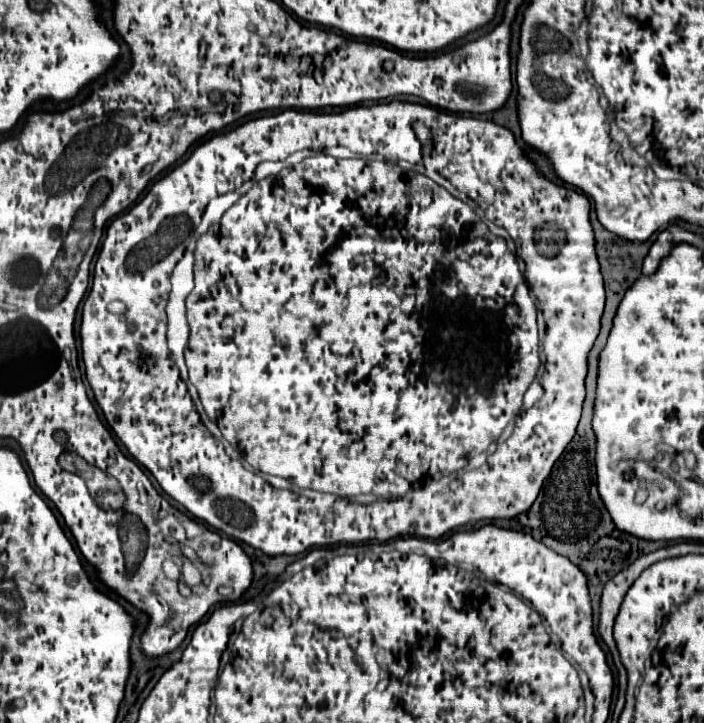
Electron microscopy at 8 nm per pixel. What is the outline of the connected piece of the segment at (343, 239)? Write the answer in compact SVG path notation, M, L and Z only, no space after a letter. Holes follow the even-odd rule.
M391 100L391 102L371 102L371 104L359 104L359 106L351 106L351 108L347 108L347 110L343 110L343 112L337 112L337 114L319 114L319 112L307 112L307 110L305 110L305 112L303 112L303 110L283 110L283 112L279 112L279 114L273 114L273 115L271 115L271 116L261 116L261 118L255 118L255 120L247 120L247 122L245 122L245 124L239 124L239 126L237 126L237 128L233 128L233 130L229 130L229 132L223 132L223 134L215 134L215 136L211 136L211 138L207 138L207 140L203 140L203 142L199 142L199 144L197 144L197 148L195 148L195 150L193 150L193 154L191 154L191 156L189 156L189 158L187 158L187 160L185 160L185 162L183 162L183 164L179 164L179 166L177 166L177 168L173 168L173 170L171 170L171 172L169 172L169 174L167 174L167 176L163 176L163 178L161 178L161 180L157 180L157 182L155 182L155 184L153 184L153 188L151 188L151 190L149 190L149 194L147 194L147 196L145 196L145 198L143 198L143 200L139 200L139 202L137 202L137 204L135 204L135 206L133 206L133 208L131 208L131 210L127 210L127 212L125 212L125 214L121 214L121 216L117 216L117 218L115 218L115 220L113 220L113 222L111 222L111 226L109 226L109 228L107 228L107 236L105 236L105 242L103 242L103 246L101 246L101 250L99 250L99 256L97 256L97 262L95 262L95 274L93 274L93 284L91 284L91 290L89 290L89 294L87 294L87 298L85 298L85 302L83 302L83 318L81 318L81 328L79 328L79 334L81 334L81 350L83 350L83 362L85 362L85 368L87 368L87 380L89 380L89 386L91 386L91 390L93 390L93 394L95 394L95 400L97 400L97 404L99 404L99 406L101 406L101 410L103 410L103 414L105 414L105 420L107 420L107 424L108 424L108 425L109 425L109 427L110 427L110 429L111 429L111 430L112 430L112 432L113 432L113 434L114 434L114 435L115 435L115 436L116 436L116 438L118 438L118 439L119 439L119 440L121 440L121 442L123 442L123 444L125 444L125 448L129 448L129 452L131 452L131 454L133 454L133 458L135 458L135 460L139 460L139 464L143 464L143 466L147 466L147 470L149 470L149 472L151 472L151 474L153 474L153 476L155 476L155 480L157 480L157 482L159 482L159 486L161 486L161 488L163 488L163 492L165 492L165 494L169 494L169 496L171 496L171 498L173 498L173 500L175 500L175 502L179 502L179 504L181 504L181 506L185 506L185 508L187 508L187 510L189 510L189 512L191 512L191 514L193 514L193 516L195 516L195 518L197 518L197 520L201 520L201 522L205 522L205 524L209 524L209 526L213 526L213 528L217 528L217 530L221 530L221 532L223 532L223 534L227 534L227 536L229 536L229 538L233 538L233 540L239 540L239 542L245 542L245 544L249 544L249 546L251 546L251 548L255 548L255 550L261 550L261 552L265 552L265 554L271 554L271 556L275 556L275 554L301 554L301 552L305 552L305 550L307 550L307 548L309 548L309 546L331 546L331 544L341 544L341 542L345 542L345 544L351 544L351 542L367 542L367 540L381 540L381 542L387 542L387 540L391 540L391 538L397 538L397 536L419 536L419 538L429 538L429 540L437 540L437 538L441 538L441 536L443 536L443 534L447 534L447 532L451 532L451 530L453 530L453 528L459 528L459 526L465 526L465 524L469 524L469 522L477 522L477 520L495 520L495 519L510 519L510 518L515 518L515 516L517 516L517 514L521 514L521 512L525 512L525 510L529 510L529 508L531 508L531 504L533 504L533 502L535 502L535 498L537 498L537 494L539 494L539 490L541 490L541 486L543 486L543 482L545 482L545 478L547 478L547 476L549 476L549 472L551 472L551 468L553 468L553 464L555 464L555 458L559 458L559 456L561 456L561 454L563 454L563 450L565 450L565 446L567 446L567 444L569 444L569 442L571 442L571 440L573 440L573 434L575 434L575 428L577 428L577 422L579 422L579 416L581 416L581 404L583 404L583 398L585 398L585 384L583 384L583 380L585 380L585 376L587 376L587 352L589 352L589 350L591 350L591 346L593 346L593 342L595 342L595 338L597 338L597 334L599 334L599 320L601 320L601 314L603 314L603 306L605 306L605 290L603 290L603 278L601 278L601 268L599 268L599 262L597 262L597 254L595 254L595 242L593 242L593 228L591 228L591 222L589 222L589 200L587 200L587 198L585 198L585 196L583 196L583 194L579 194L579 192L575 192L575 190L569 190L569 188L565 188L565 186L561 186L561 184L555 184L555 182L551 182L551 180L547 180L547 178L545 178L545 176L543 176L543 174L541 174L541 172L539 172L539 168L537 168L537 166L535 166L535 162L533 162L533 160L529 160L529 158L527 158L527 154L525 154L525 150L523 150L523 148L519 148L519 144L517 144L517 142L515 142L515 138L513 138L513 132L511 132L511 130L509 130L509 128L505 128L505 126L499 126L499 124L495 124L495 122L487 122L487 120L477 120L477 118L465 118L465 116L453 116L453 114L445 114L445 112L439 112L439 110L437 110L437 108L433 108L433 106L425 106L425 104L417 104L417 102L405 102L405 100ZM417 118L427 118L427 128L429 128L429 130L431 130L431 134L433 134L433 150L431 150L431 154L429 154L429 156L427 156L427 164L425 164L425 154L423 154L423 152L421 152L421 142L419 142L419 138L417 138L417 136L415 136L415 132L413 132L413 126L411 126L411 124L413 124L413 122L415 122L415 120L417 120ZM287 156L288 156L288 158L290 158L290 162L288 162L288 164L290 164L290 165L293 165L293 166L289 166L289 165L288 165L288 164L286 164L286 163L284 163L284 162L282 162L282 161L281 161L281 162L268 162L268 161L266 161L266 162L265 162L265 161L264 161L264 162L263 162L263 160L285 160L285 158L287 158ZM465 194L467 194L467 196L469 196L469 198L473 198L473 200L475 200L475 202L477 202L477 204L479 204L479 208L483 208L483 210L485 210L485 214L487 214L487 220L491 220L491 222L495 222L495 224L499 224L499 226L503 226L503 228L505 228L505 230L507 230L507 232L509 232L509 236L511 236L511 238L515 238L515 244L517 244L517 254L519 254L519 256L521 256L521 258L523 258L523 262L525 262L525 278L527 278L527 282L529 282L529 286L527 286L527 282L525 282L525 278L523 278L523 274L521 274L521 270L519 270L519 260L517 260L517 256L515 256L515 254L513 254L513 252L511 252L511 250L509 250L509 248L507 248L507 242L505 242L505 240L503 240L503 238L499 238L499 236L495 236L495 234L489 234L489 232L487 232L487 234L483 234L483 236L481 236L481 234L479 234L479 230L477 230L477 222L481 222L481 218L477 218L477 216L473 216L473 214L475 214L475 212L473 212L473 208L471 208L471 206L469 206L469 204L468 204L468 202L467 202L467 201L468 201L468 200L471 200L471 199L469 199L469 198L468 198L468 197L467 197L467 196L466 196L466 195L465 195ZM539 218L553 218L553 222L557 222L557 224L559 224L559 228L563 228L563 232L561 232L561 234L563 234L563 238L559 238L559 240L561 240L561 242L563 242L563 244L561 244L561 246L563 246L563 248L559 248L559 250L557 250L557 254L555 254L555 256L541 256L541 254L539 254L539 248L537 248L537 236L535 236L535 228L539 228L539 226L541 226L541 224L539 224ZM195 228L197 228L197 232L199 232L199 234L201 234L201 236L199 236L199 238L197 238L197 242L195 242L195 266L193 266L193 254L191 254L191 250L189 250L189 249L187 249L187 250L186 250L186 252L185 252L185 248L187 248L187 244L189 244L189 242L191 242L191 236L193 236L193 232L195 232ZM529 290L531 290L531 294L533 294L533 296L535 296L535 298L537 298L537 304L539 304L539 310L541 310L541 312L543 312L543 316L545 316L545 319L544 319L544 317L543 317L543 316L538 316L538 317L537 317L537 306L535 306L535 300L533 300L533 298L531 298L531 294L529 294ZM143 354L149 354L149 356L151 356L151 358L153 358L153 362L155 362L155 364L153 364L153 366L147 366L147 364L145 364L145 362L143 362L143 360L141 360L141 358L143 358ZM135 362L141 362L141 366L143 366L143 368L139 368L139 370L137 370L137 368L135 368ZM179 371L180 371L180 376L181 376L181 378L182 378L182 379L183 379L183 380L185 380L185 382L186 382L186 383L188 383L188 381L189 381L189 380L191 380L191 384L193 384L193 386L195 386L195 388L197 388L197 392L199 392L199 398L200 398L200 401L201 401L201 404L202 404L202 406L203 406L203 409L204 409L204 411L203 411L203 412L204 412L204 413L203 413L203 414L202 414L202 413L201 413L201 414L200 414L200 419L201 419L201 420L199 420L199 414L197 414L197 412L195 412L195 406L193 406L193 401L192 401L192 398L191 398L191 396L190 396L190 393L189 393L189 390L187 390L187 386L185 386L185 382L183 382L183 380L181 380L181 378L179 378ZM527 378L535 378L535 380L534 380L534 381L533 381L533 382L532 382L532 383L531 383L531 384L530 384L530 386L529 386L529 387L528 387L528 389L527 389ZM220 437L221 437L221 438L222 438L222 439L225 439L225 441L226 441L226 444L225 444L225 445L223 445L223 446L221 446L221 444L219 444L219 442L220 442L220 440L221 440L221 438L220 438Z

